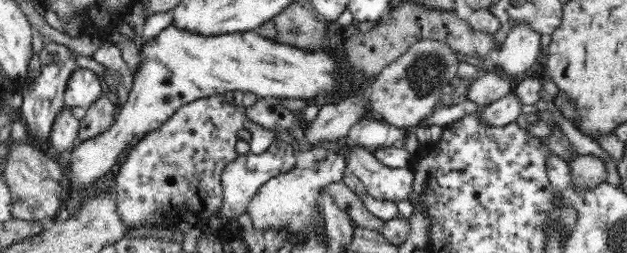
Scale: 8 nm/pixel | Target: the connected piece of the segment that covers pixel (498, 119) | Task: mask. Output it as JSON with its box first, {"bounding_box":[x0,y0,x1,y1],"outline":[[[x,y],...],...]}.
{"bounding_box":[479,91,521,126],"outline":[[[515,91],[509,92],[507,96],[481,107],[479,121],[488,126],[505,126],[510,122],[516,122],[521,116],[521,101]]]}

